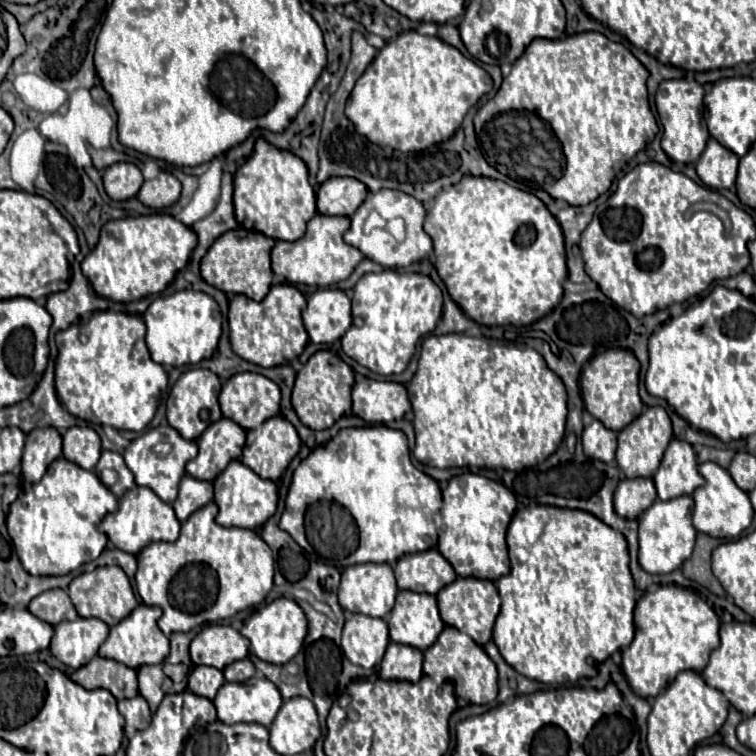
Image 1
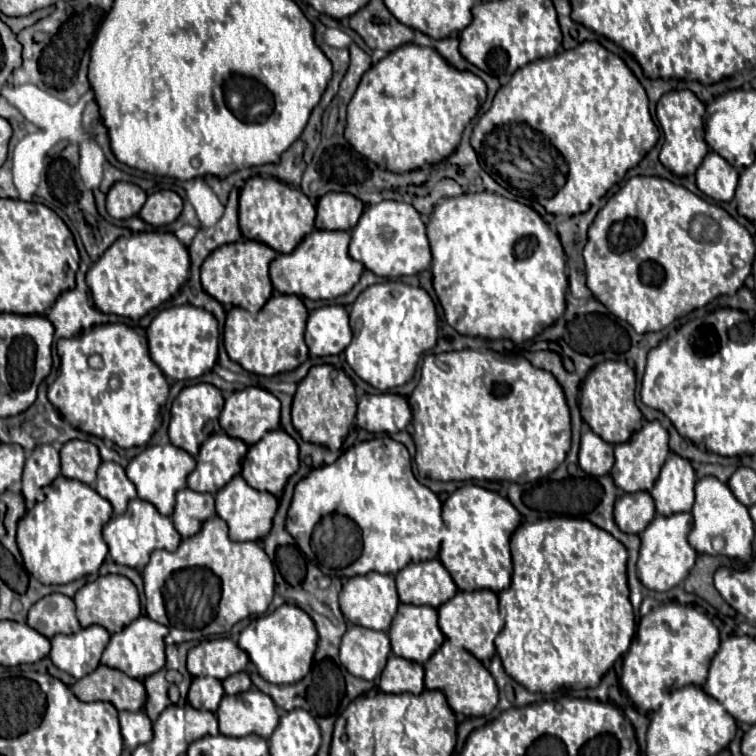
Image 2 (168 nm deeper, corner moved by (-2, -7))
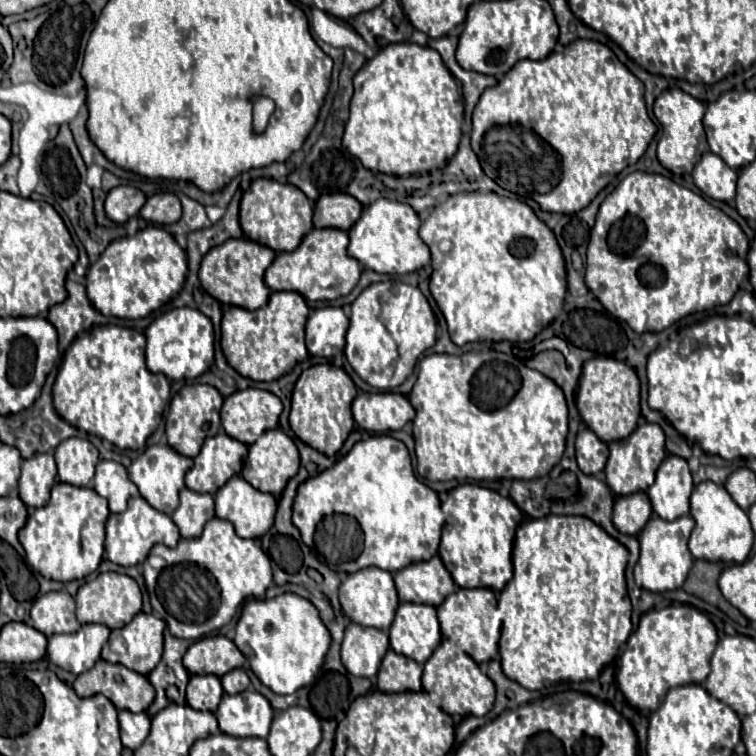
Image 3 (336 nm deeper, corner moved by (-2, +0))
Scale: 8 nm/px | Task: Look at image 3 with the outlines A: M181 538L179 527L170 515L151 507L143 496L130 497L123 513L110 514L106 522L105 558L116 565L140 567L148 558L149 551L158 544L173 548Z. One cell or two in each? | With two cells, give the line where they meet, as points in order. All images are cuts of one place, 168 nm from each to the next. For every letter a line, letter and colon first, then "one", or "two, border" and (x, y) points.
A: one

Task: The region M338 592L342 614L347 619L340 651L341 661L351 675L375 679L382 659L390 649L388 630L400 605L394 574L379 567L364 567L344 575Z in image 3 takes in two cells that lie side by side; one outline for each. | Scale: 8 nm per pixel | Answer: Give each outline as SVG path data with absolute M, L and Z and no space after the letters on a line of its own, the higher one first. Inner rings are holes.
M364 567L360 571L344 575L338 592L342 614L347 621L363 625L363 627L375 627L385 632L390 630L395 612L400 605L394 574L379 567Z
M347 621L341 645L341 661L355 677L375 679L390 649L388 632Z

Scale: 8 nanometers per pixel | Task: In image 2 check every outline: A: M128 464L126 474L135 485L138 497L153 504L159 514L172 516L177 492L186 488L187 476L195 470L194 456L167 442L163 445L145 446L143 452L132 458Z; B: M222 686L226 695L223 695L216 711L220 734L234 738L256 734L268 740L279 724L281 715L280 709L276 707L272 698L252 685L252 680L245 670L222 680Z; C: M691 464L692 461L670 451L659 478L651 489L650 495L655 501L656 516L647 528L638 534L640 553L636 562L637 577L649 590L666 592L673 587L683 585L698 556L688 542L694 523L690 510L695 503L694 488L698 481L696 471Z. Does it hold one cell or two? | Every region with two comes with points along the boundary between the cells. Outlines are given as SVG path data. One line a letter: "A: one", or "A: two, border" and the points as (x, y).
A: one
B: two, border (253, 686), (244, 691), (226, 695)
C: two, border (689, 512), (681, 511), (670, 515), (656, 514)

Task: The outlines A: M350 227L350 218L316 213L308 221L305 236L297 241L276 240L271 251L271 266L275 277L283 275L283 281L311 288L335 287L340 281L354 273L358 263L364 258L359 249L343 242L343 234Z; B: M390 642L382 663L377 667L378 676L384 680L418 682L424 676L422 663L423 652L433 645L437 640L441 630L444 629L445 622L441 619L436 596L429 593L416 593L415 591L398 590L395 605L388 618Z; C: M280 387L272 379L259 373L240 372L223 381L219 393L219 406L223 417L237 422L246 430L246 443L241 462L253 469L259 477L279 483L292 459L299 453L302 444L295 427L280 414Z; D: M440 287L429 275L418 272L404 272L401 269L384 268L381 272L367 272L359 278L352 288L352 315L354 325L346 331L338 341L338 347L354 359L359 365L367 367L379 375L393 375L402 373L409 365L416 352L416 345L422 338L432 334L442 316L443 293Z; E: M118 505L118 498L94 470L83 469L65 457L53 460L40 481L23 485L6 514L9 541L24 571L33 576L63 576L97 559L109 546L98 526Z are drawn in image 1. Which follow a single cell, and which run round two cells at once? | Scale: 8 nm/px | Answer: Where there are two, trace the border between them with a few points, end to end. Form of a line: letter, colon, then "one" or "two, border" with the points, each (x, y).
A: one
B: two, border (390, 640), (409, 644), (422, 652)
C: two, border (279, 414), (269, 417), (256, 428), (246, 430)
D: one
E: one

